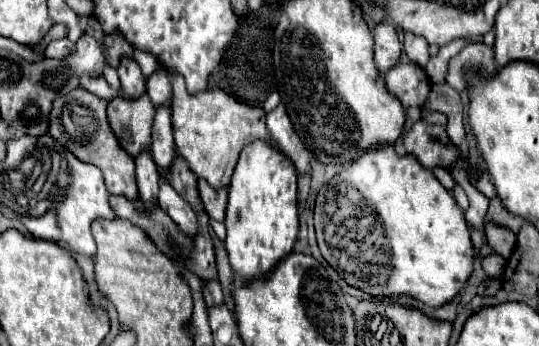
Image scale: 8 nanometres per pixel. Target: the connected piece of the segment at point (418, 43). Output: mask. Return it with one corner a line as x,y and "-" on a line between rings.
405,32
405,52
413,64
425,68
429,60
429,44
425,42
425,38
417,38
415,34

